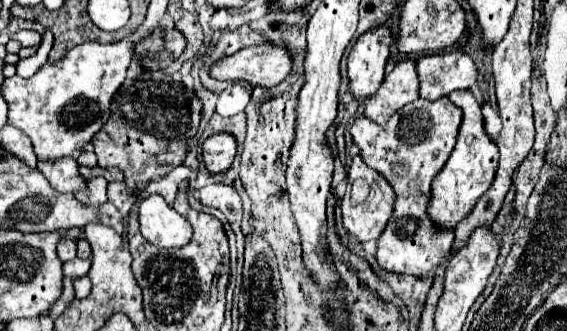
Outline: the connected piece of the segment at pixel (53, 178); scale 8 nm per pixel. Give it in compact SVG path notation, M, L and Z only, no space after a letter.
M63 158L63 162L45 164L39 162L41 174L51 182L51 188L63 194L75 194L77 190L85 190L87 182L79 174L79 164L73 158Z

